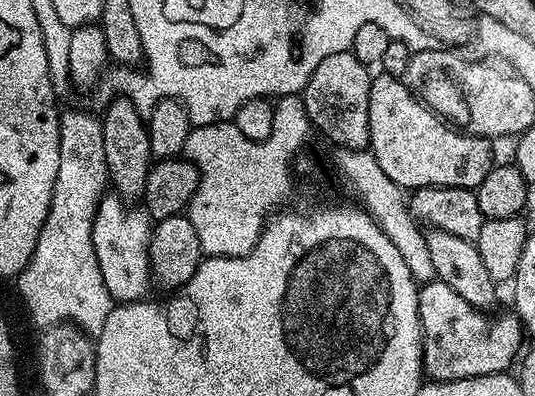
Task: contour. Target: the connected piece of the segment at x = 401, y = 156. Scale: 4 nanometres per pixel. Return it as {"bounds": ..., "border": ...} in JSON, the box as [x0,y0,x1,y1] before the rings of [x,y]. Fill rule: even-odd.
{"bounds":[369,74,493,189],"border":[[[379,74],[371,81],[369,94],[369,130],[371,131],[370,151],[377,158],[377,166],[385,170],[398,188],[458,188],[477,189],[485,182],[485,174],[493,166],[491,160],[492,141],[486,136],[472,136],[449,130],[448,125],[426,107],[398,76]]]}

